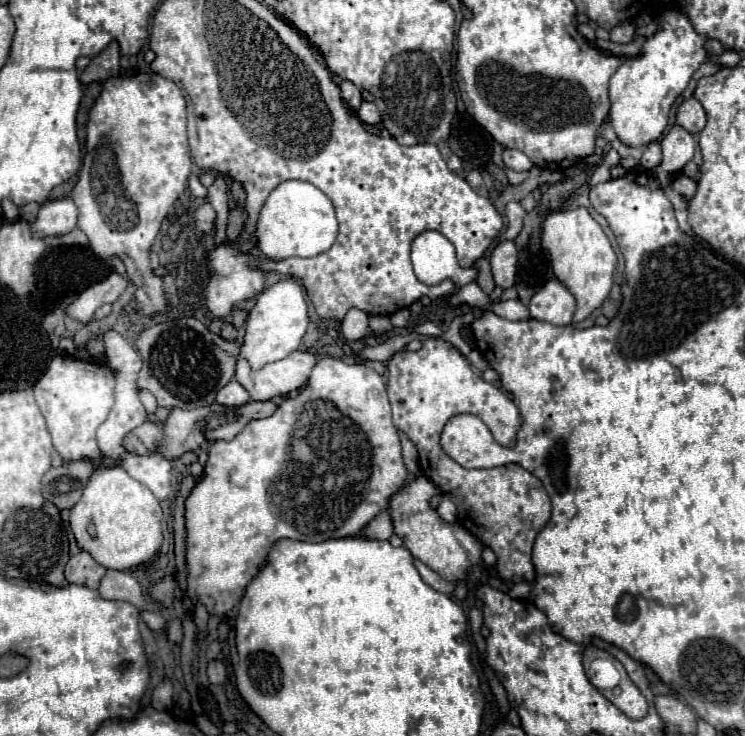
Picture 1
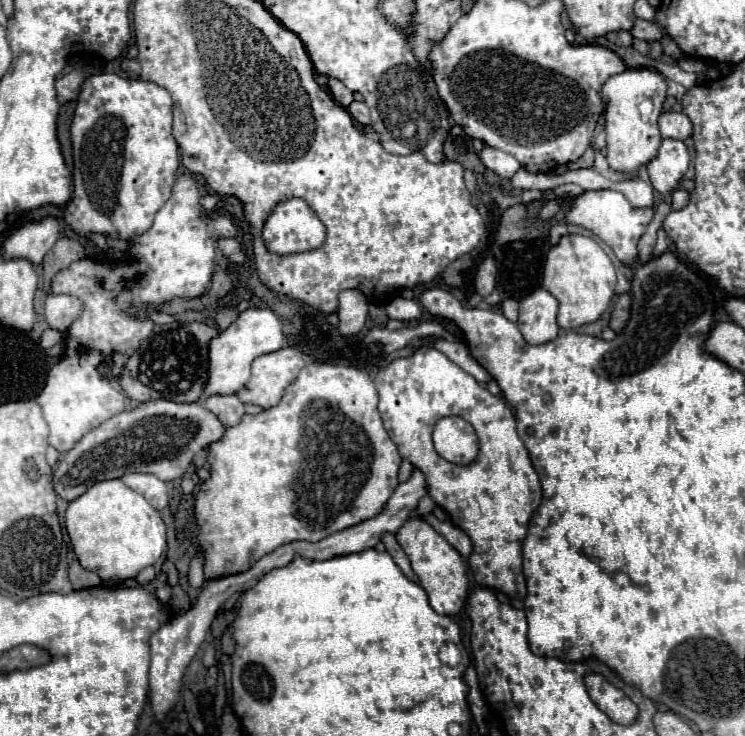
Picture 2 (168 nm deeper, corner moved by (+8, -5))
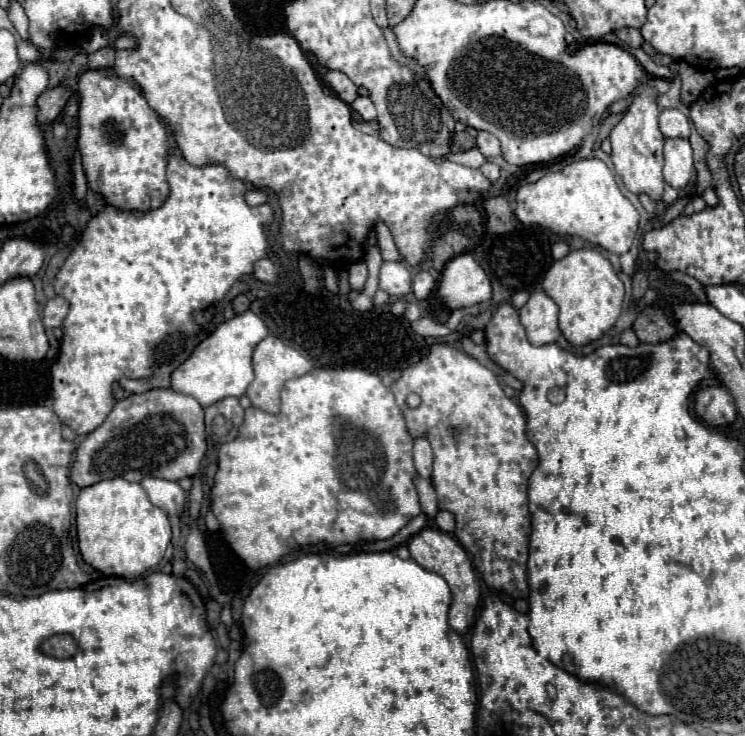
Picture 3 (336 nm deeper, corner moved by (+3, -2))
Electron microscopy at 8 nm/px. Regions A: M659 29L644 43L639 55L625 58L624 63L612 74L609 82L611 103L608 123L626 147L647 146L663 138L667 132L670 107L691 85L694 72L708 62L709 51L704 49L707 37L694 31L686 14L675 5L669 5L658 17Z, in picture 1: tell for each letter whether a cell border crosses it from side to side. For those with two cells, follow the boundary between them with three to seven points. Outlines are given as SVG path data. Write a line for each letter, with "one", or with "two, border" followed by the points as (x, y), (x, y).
A: one

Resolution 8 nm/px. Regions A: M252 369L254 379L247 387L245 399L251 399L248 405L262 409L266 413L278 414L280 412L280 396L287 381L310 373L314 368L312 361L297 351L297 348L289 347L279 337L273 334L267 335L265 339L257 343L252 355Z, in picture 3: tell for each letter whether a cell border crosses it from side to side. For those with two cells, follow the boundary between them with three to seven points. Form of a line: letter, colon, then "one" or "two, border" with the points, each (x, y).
A: one

